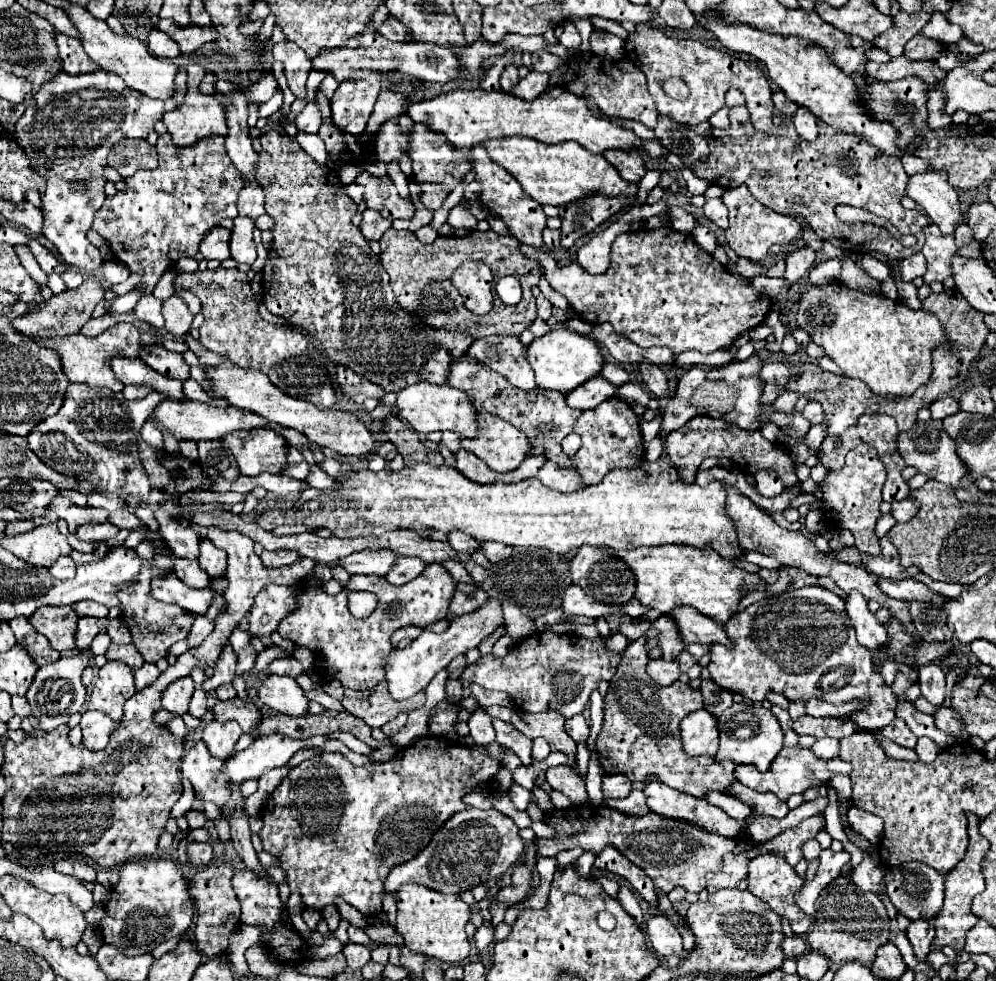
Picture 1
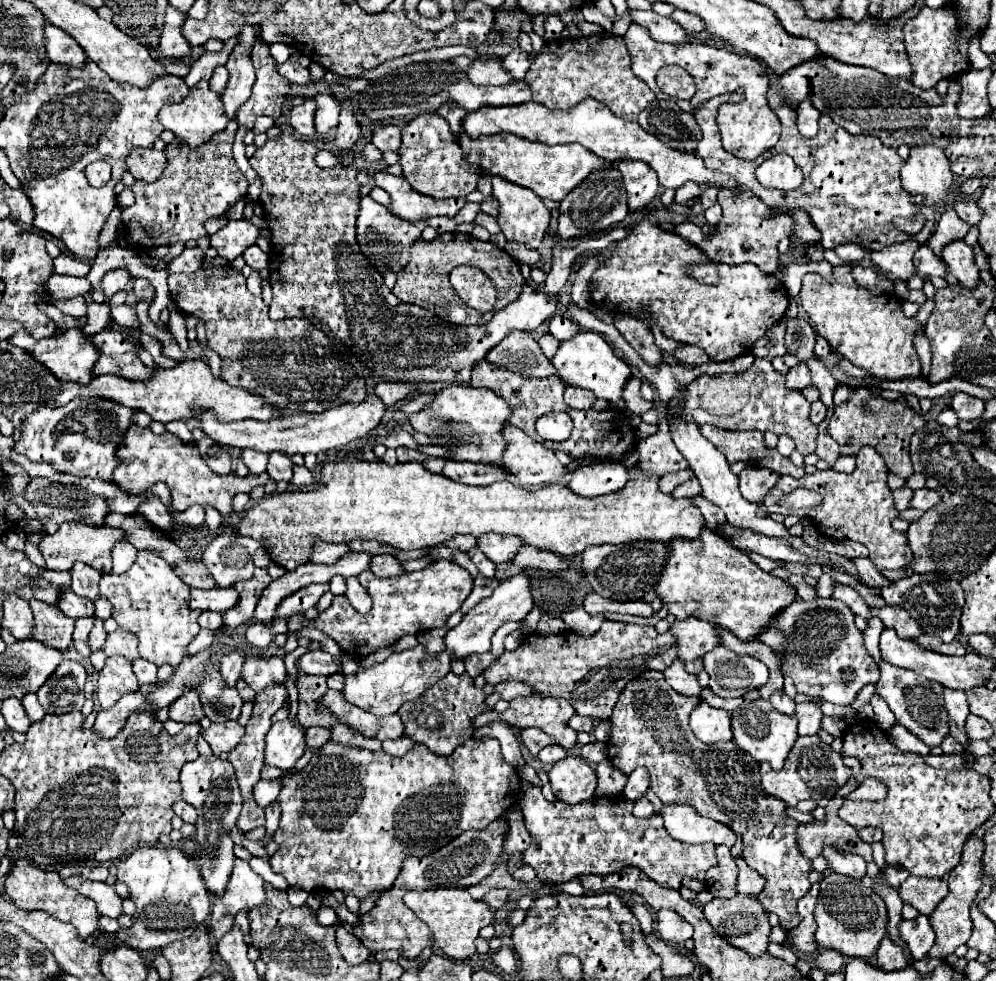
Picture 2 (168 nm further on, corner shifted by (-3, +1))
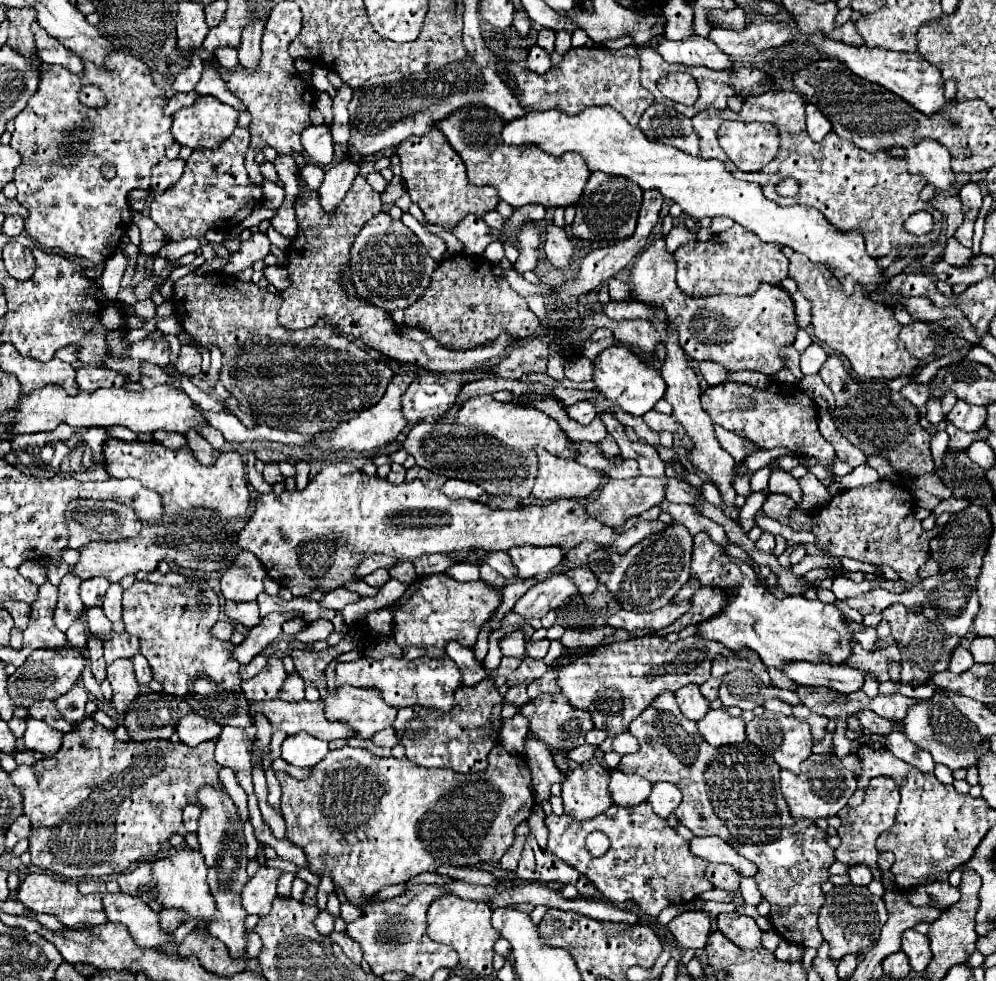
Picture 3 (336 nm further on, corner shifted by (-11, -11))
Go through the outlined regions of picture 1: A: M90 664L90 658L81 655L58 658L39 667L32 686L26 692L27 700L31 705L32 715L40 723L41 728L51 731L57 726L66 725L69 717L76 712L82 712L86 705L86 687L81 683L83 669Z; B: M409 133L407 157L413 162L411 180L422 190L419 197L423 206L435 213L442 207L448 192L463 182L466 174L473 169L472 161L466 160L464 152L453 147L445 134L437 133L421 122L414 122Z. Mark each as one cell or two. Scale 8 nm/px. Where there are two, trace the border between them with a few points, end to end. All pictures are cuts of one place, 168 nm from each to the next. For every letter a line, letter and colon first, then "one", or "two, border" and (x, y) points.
A: one
B: two, border (418, 184), (420, 182), (433, 182), (440, 184), (447, 192)

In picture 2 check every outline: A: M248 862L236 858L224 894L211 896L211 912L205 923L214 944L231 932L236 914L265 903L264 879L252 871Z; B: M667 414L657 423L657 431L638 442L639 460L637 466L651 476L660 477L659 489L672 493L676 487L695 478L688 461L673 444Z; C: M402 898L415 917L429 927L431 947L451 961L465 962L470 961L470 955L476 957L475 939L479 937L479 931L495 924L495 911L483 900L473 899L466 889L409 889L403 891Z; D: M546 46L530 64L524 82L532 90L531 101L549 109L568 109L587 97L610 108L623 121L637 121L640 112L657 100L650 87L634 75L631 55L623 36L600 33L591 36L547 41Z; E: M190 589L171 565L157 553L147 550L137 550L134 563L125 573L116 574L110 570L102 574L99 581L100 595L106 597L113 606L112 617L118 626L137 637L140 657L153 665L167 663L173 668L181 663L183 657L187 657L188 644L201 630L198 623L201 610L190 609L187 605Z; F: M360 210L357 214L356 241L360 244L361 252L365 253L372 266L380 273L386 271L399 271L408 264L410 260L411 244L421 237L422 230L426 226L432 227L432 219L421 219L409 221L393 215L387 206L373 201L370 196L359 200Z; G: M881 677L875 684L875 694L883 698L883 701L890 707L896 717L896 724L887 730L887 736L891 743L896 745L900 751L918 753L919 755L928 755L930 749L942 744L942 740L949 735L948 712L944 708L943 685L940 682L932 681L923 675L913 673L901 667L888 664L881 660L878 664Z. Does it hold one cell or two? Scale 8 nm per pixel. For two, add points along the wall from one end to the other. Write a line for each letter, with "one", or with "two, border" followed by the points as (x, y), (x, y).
A: one
B: two, border (688, 469), (667, 472), (661, 478)
C: one
D: one
E: one
F: one
G: two, border (896, 722), (899, 722), (918, 736), (930, 748)

